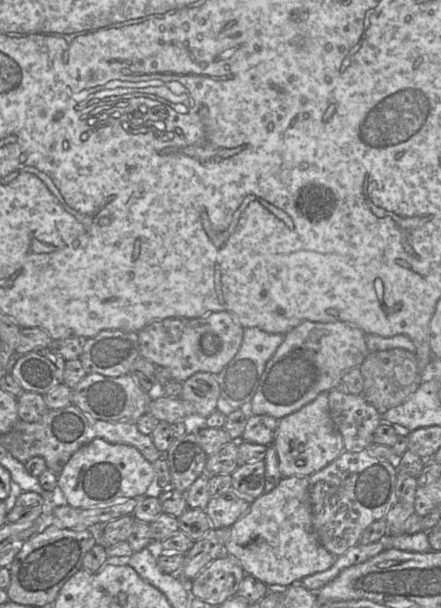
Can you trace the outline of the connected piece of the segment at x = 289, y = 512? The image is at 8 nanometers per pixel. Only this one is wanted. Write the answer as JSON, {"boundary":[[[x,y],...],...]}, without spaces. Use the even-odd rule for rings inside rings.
{"boundary":[[[305,476],[283,477],[273,489],[264,492],[261,496],[252,500],[249,510],[230,527],[230,538],[226,542],[225,547],[227,554],[236,557],[240,561],[244,571],[246,572],[246,575],[256,577],[257,579],[265,583],[267,586],[269,586],[271,590],[276,589],[276,587],[288,587],[290,585],[300,583],[300,581],[306,576],[325,571],[335,563],[337,558],[337,556],[330,553],[321,544],[314,529],[309,489],[309,477]]]}

